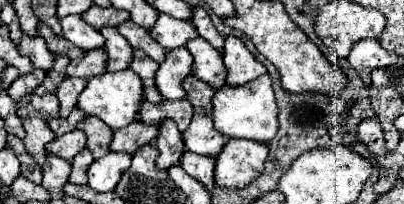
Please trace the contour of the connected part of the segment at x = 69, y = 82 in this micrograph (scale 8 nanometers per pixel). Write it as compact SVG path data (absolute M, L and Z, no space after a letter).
M63 79L59 85L57 85L57 99L59 99L59 115L65 117L71 113L71 109L77 105L77 97L79 93L85 89L87 85L87 79Z

